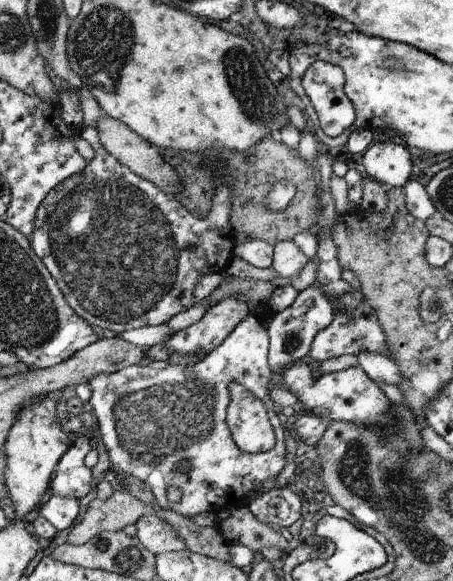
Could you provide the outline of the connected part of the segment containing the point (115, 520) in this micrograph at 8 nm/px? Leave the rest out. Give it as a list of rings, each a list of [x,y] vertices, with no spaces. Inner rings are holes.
[[[116,490],[108,500],[96,498],[89,503],[82,521],[67,535],[67,543],[83,545],[102,531],[124,530],[130,536],[137,536],[136,520],[160,509],[158,503],[144,504],[128,491]]]

